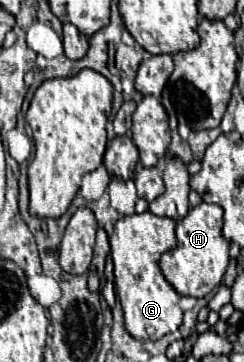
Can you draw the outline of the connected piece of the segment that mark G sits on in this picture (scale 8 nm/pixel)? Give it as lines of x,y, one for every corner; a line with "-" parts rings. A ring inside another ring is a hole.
150,210
142,212
142,214
132,214
132,216
124,216
114,224
114,234
110,236
110,246
112,246
112,260
114,260
114,276
116,276
116,290
118,290
118,298
124,310
124,326
126,330
138,338
138,340
158,340
170,332
176,332
178,326
182,324
182,310
178,306
180,302
180,294
166,282
166,278
160,272
158,260
164,252
168,252
168,248
176,246
176,220
170,218
160,218
154,216

